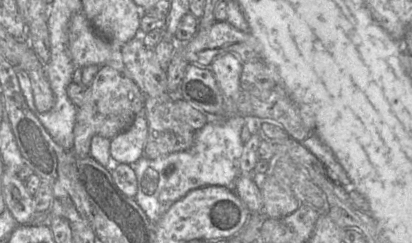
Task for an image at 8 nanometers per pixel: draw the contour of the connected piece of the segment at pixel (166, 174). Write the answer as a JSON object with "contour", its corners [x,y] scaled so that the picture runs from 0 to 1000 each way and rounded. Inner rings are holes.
{"contour":[[[585,473],[556,486],[512,481],[498,519],[473,539],[471,588],[456,617],[413,630],[371,658],[345,642],[318,675],[330,716],[335,778],[325,819],[369,918],[379,918],[422,831],[461,782],[505,761],[551,765],[578,733],[592,593],[585,539],[597,506],[602,494]],[[359,691],[383,708],[383,757],[369,798],[357,798],[347,770],[347,733],[352,712],[357,724]],[[400,774],[413,774],[410,823],[391,831],[386,802]]]}

